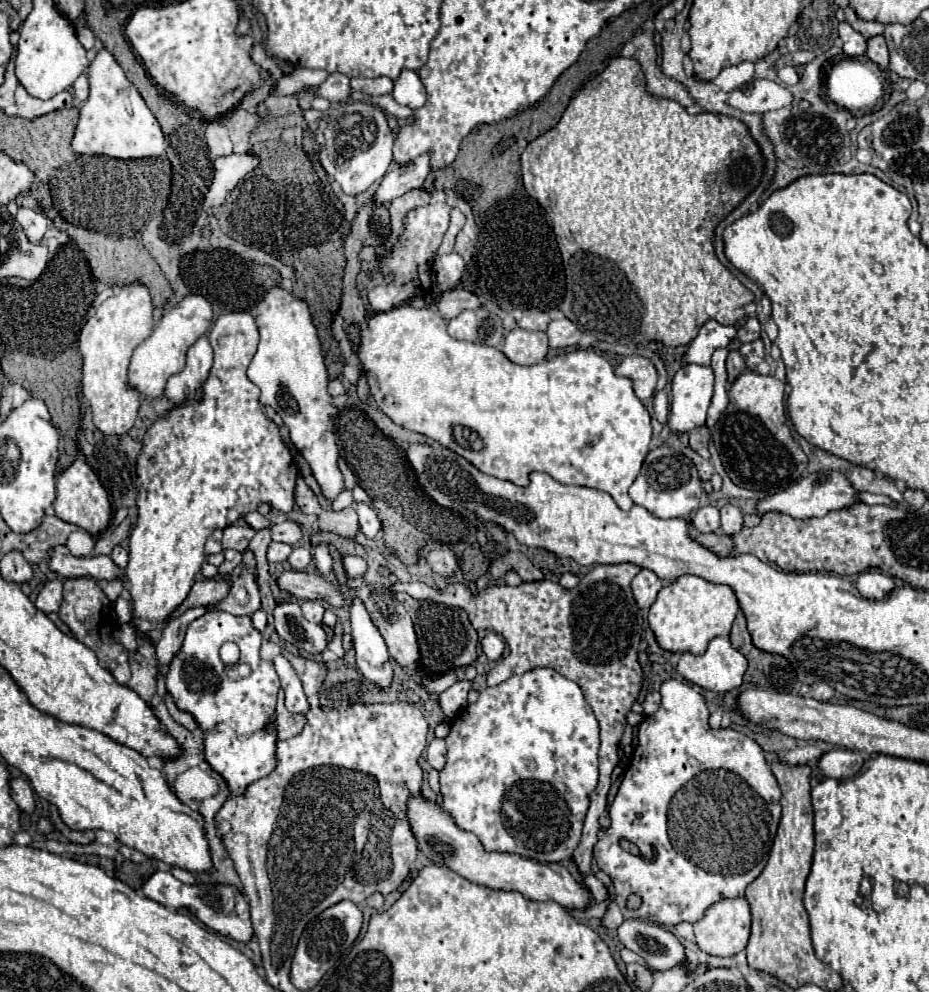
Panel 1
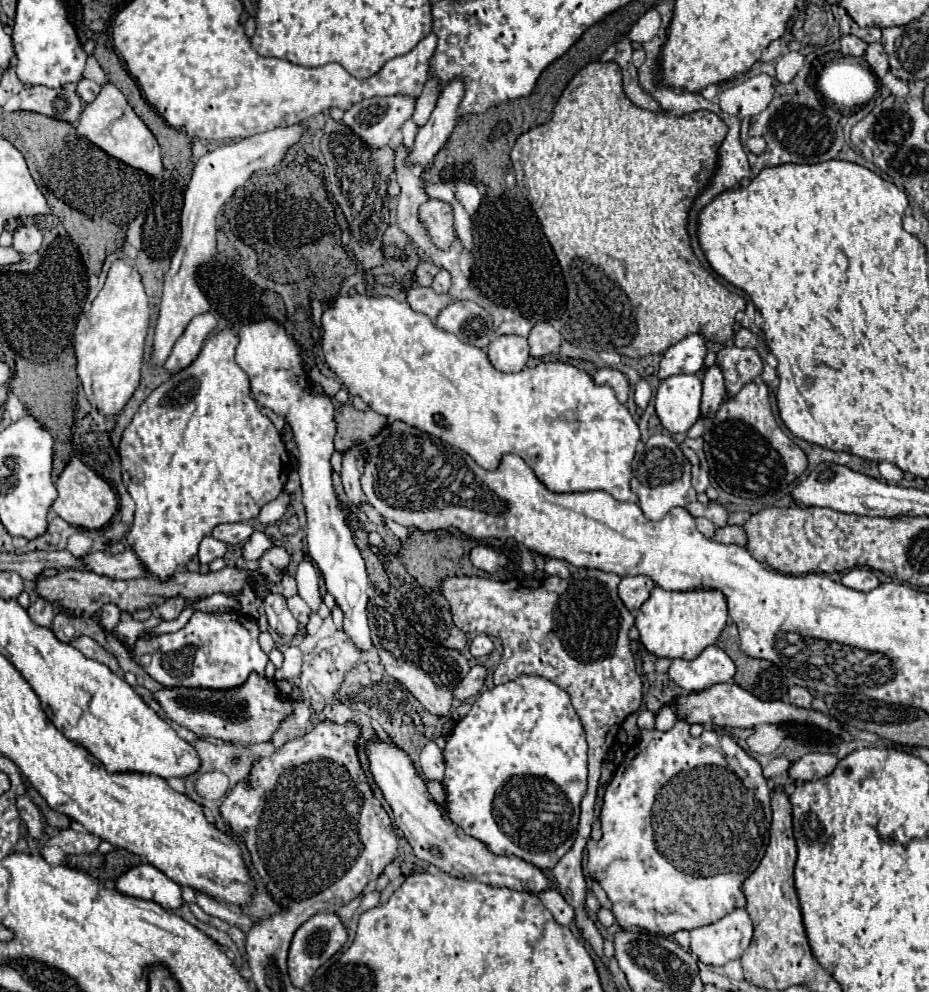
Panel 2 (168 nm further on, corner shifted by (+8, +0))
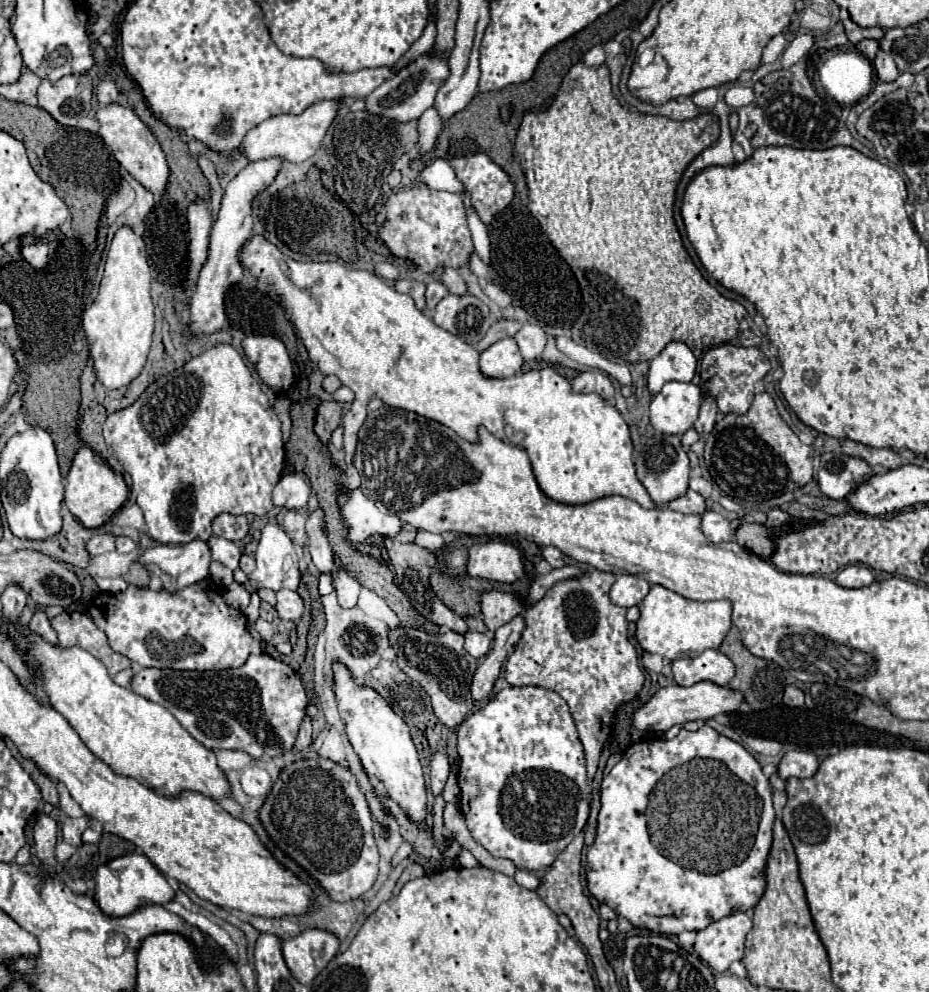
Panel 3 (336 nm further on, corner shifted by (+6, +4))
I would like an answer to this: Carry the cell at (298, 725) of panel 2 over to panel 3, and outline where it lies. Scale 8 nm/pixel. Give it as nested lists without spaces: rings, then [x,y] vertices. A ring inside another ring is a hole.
[[[305,717],[305,721],[301,723],[301,729],[299,729],[299,737],[297,737],[297,743],[295,743],[295,749],[297,751],[303,751],[307,747],[313,745],[313,735],[311,735],[311,721],[309,717]]]

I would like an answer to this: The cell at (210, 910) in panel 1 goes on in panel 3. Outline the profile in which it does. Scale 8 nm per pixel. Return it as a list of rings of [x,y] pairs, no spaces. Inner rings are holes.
[[[123,855],[95,869],[93,897],[97,907],[109,917],[125,917],[143,905],[167,905],[173,895],[165,877],[145,855]]]

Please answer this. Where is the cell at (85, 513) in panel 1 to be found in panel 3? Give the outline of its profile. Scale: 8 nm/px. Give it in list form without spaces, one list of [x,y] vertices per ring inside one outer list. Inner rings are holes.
[[[83,443],[77,451],[71,471],[65,479],[65,505],[67,509],[85,525],[85,527],[101,527],[105,525],[111,515],[127,501],[129,487],[125,485],[123,475],[115,473],[91,447]]]

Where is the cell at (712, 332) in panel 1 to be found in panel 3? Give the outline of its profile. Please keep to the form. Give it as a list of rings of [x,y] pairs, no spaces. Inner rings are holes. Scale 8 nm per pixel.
[[[669,343],[661,355],[657,355],[649,363],[647,371],[647,387],[651,395],[657,395],[661,387],[669,381],[689,383],[695,375],[697,359],[693,351],[685,343]]]

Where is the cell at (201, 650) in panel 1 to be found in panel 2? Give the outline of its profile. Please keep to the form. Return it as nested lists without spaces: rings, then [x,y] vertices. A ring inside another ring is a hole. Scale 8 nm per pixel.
[[[197,611],[189,619],[189,623],[183,629],[179,629],[177,633],[159,635],[153,639],[145,639],[141,635],[131,651],[131,657],[163,687],[195,687],[195,689],[227,691],[227,689],[241,687],[249,679],[251,673],[265,677],[265,665],[269,659],[261,651],[257,637],[259,637],[259,627],[249,617],[245,617],[241,621],[239,613],[201,613],[201,611]]]

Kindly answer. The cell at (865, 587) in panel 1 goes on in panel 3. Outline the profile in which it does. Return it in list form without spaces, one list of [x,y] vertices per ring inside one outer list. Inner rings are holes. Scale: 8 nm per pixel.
[[[847,565],[835,579],[837,585],[847,587],[847,589],[857,589],[873,583],[873,573],[865,565]]]

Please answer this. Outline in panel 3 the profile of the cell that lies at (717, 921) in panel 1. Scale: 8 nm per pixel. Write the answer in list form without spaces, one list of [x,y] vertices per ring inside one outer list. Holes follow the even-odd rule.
[[[731,913],[719,921],[713,921],[707,929],[697,931],[695,951],[717,973],[729,969],[733,961],[741,961],[745,935],[751,929],[751,917],[747,913]]]

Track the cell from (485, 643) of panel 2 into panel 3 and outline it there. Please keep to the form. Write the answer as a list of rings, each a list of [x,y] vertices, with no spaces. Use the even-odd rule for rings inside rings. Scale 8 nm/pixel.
[[[479,631],[465,633],[465,651],[475,659],[483,659],[491,649],[491,639]]]

